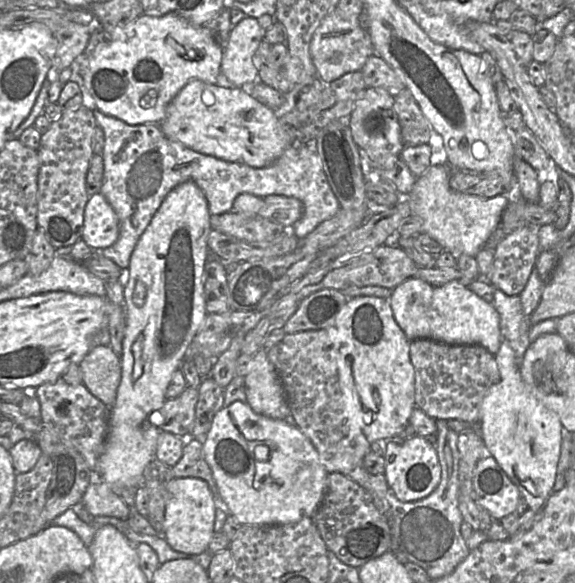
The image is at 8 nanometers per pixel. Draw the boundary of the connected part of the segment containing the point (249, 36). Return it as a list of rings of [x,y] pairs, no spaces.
[[[250,16],[231,28],[223,52],[221,72],[235,87],[248,88],[258,81],[255,55],[263,34],[264,29],[258,19]]]

